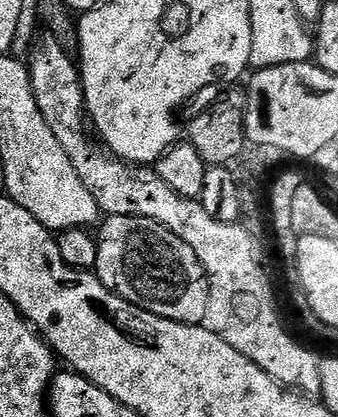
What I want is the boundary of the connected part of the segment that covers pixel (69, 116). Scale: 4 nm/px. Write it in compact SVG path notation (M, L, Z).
M52 34L42 35L30 47L32 63L28 76L32 82L34 101L38 101L38 109L42 117L46 117L46 125L50 125L54 137L58 137L58 145L66 149L66 157L70 157L70 165L74 165L74 173L82 177L82 185L90 189L90 197L98 201L101 216L146 217L182 237L182 241L194 249L208 275L208 330L222 337L226 345L234 345L238 353L254 361L254 365L285 387L309 397L319 396L320 359L284 332L276 303L272 300L272 279L264 268L264 251L256 244L255 237L240 223L214 221L214 217L202 209L199 199L187 199L174 193L174 189L170 189L170 185L166 185L166 181L162 181L151 166L117 159L101 146L90 134L77 60L62 49Z

